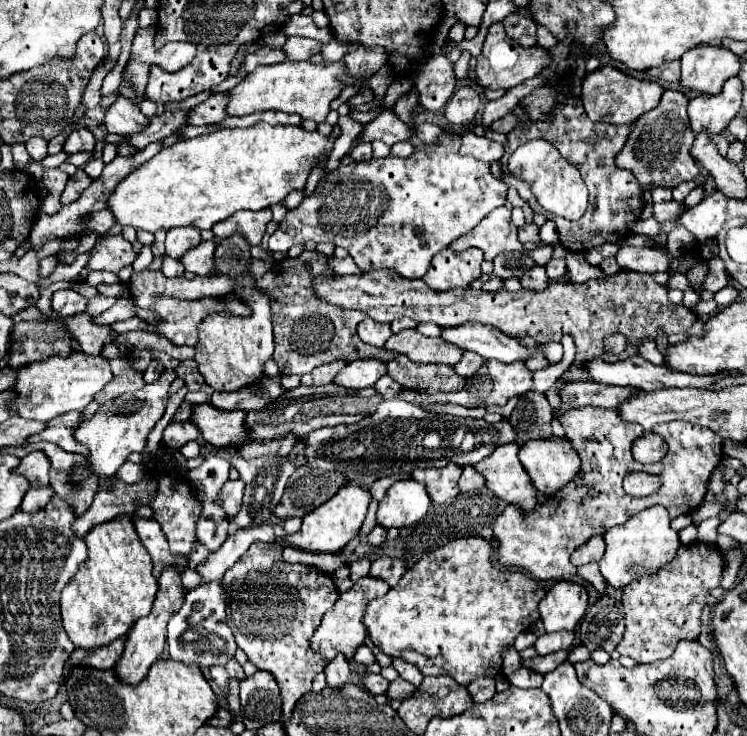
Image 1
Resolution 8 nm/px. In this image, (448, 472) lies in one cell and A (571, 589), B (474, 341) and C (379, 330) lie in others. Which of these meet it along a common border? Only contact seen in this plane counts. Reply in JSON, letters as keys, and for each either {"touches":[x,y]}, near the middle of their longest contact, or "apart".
{"A":"apart","B":"apart","C":"apart"}

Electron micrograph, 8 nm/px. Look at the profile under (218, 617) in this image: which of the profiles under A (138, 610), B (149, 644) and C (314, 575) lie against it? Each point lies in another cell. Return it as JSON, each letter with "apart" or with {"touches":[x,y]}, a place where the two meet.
{"A":"apart","B":{"touches":[173,615]},"C":{"touches":[227,615]}}

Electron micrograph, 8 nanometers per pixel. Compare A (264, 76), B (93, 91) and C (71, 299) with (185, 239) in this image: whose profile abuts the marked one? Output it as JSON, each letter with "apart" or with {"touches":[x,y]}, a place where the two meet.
{"A":"apart","B":"apart","C":"apart"}

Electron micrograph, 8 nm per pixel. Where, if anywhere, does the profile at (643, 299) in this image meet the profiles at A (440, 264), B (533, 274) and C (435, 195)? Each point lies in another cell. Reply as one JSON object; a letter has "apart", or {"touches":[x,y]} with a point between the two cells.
{"A":{"touches":[442,290]},"B":{"touches":[536,289]},"C":{"touches":[395,272]}}

